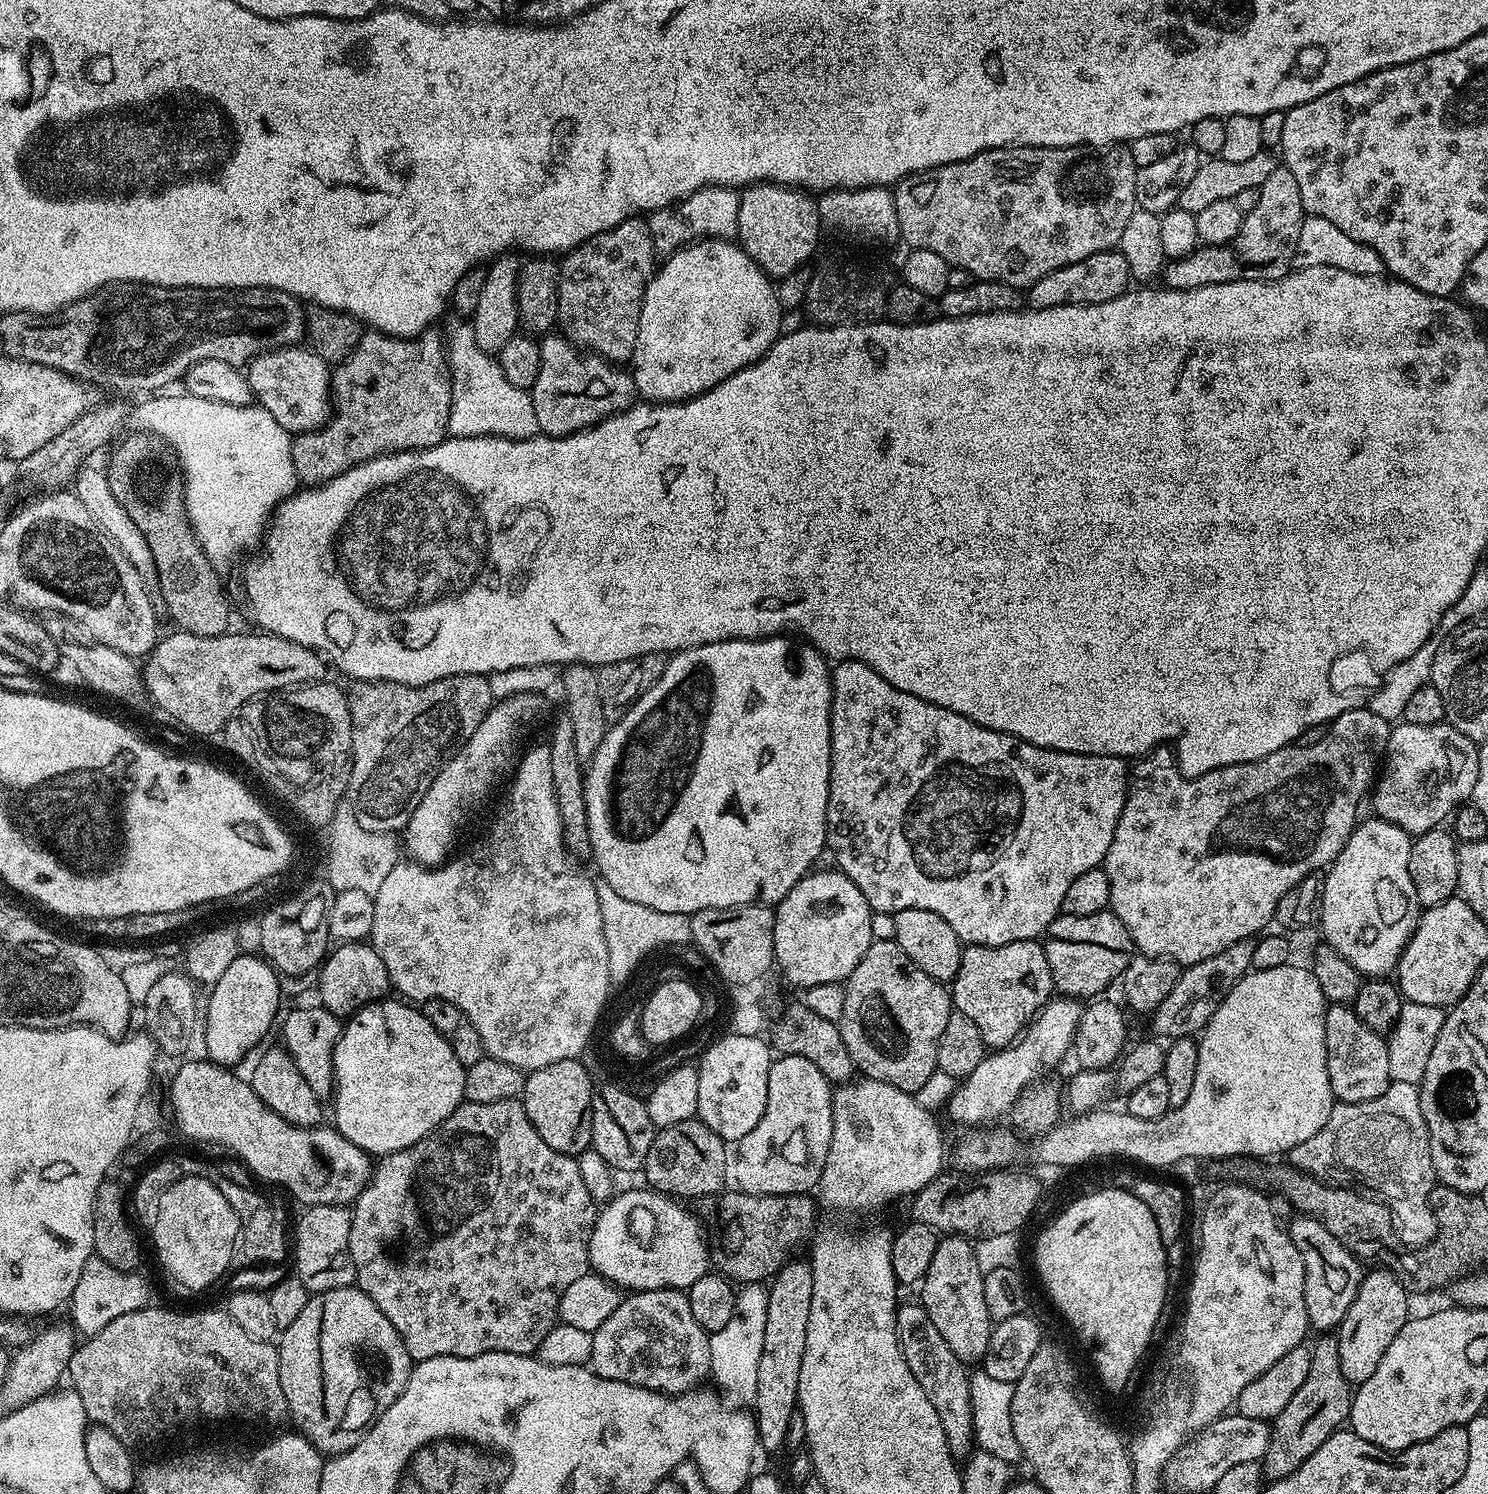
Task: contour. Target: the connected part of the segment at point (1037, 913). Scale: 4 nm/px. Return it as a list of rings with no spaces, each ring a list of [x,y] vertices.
[[[841,660],[835,667],[836,669],[833,667],[830,672],[832,677],[832,705],[830,706],[832,757],[830,758],[827,843],[827,847],[830,849],[830,856],[832,852],[833,858],[836,859],[835,867],[839,871],[846,873],[854,882],[854,886],[858,886],[858,890],[862,890],[862,894],[866,898],[866,902],[872,907],[873,913],[895,914],[902,910],[910,910],[911,908],[930,910],[934,914],[938,914],[938,918],[950,922],[950,930],[954,930],[954,934],[958,934],[958,938],[965,945],[985,944],[986,946],[1002,946],[1003,944],[1018,942],[1019,940],[1036,940],[1037,938],[1043,937],[1048,931],[1050,922],[1061,915],[1060,907],[1062,906],[1062,898],[1066,898],[1066,890],[1070,890],[1070,884],[1074,882],[1074,878],[1078,878],[1078,874],[1086,874],[1086,870],[1099,868],[1104,863],[1104,859],[1110,850],[1110,844],[1114,838],[1114,830],[1118,826],[1118,820],[1128,797],[1128,789],[1130,787],[1130,775],[1128,776],[1129,761],[1119,756],[1091,756],[1090,754],[1059,752],[1058,750],[1050,750],[1042,746],[1034,746],[1017,736],[1011,736],[1005,732],[999,732],[993,728],[982,726],[978,722],[971,720],[969,716],[963,716],[954,710],[946,710],[942,706],[934,706],[914,694],[906,694],[906,690],[898,690],[894,686],[890,686],[890,682],[886,682],[886,678],[882,678],[873,668],[857,660]]]

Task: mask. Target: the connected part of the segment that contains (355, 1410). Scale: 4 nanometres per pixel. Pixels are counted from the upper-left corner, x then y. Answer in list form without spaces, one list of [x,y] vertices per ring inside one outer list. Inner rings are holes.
[[[355,1286],[309,1295],[306,1306],[302,1309],[302,1314],[298,1314],[298,1318],[294,1318],[294,1322],[290,1322],[290,1326],[279,1333],[278,1351],[280,1353],[282,1394],[286,1394],[286,1402],[288,1403],[287,1415],[290,1420],[292,1416],[293,1422],[297,1424],[295,1427],[298,1429],[299,1435],[305,1436],[317,1450],[328,1458],[340,1456],[342,1453],[350,1451],[354,1446],[358,1446],[358,1442],[364,1437],[364,1433],[402,1394],[414,1367],[414,1362],[410,1358],[398,1330],[394,1330],[390,1318],[386,1318],[386,1314],[382,1314],[382,1310],[378,1310],[378,1306],[374,1306],[372,1299],[361,1288]]]

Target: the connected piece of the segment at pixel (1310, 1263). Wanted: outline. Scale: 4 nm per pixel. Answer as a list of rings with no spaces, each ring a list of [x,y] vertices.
[[[1297,1215],[1287,1225],[1286,1231],[1304,1260],[1304,1297],[1306,1298],[1308,1323],[1315,1331],[1317,1328],[1317,1333],[1331,1333],[1333,1330],[1339,1329],[1342,1318],[1346,1318],[1350,1304],[1354,1302],[1354,1298],[1358,1294],[1362,1279],[1361,1261],[1348,1252],[1346,1246],[1342,1246],[1342,1242],[1338,1242],[1338,1238],[1334,1238],[1334,1234],[1330,1234],[1330,1230],[1326,1230],[1326,1226],[1322,1226],[1322,1222],[1318,1222],[1313,1216]]]

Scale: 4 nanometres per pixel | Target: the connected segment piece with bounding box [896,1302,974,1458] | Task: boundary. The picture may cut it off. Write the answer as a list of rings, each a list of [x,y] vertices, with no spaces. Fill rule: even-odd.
[[[901,1303],[896,1310],[896,1329],[900,1349],[906,1358],[906,1366],[910,1366],[910,1374],[914,1374],[926,1398],[930,1398],[930,1406],[934,1406],[942,1422],[942,1430],[946,1434],[950,1454],[954,1458],[968,1458],[974,1451],[974,1437],[968,1385],[970,1376],[965,1365],[956,1357],[954,1350],[950,1350],[946,1338],[938,1334],[938,1329],[935,1328],[934,1322],[930,1322],[930,1314],[926,1314],[923,1304]]]

